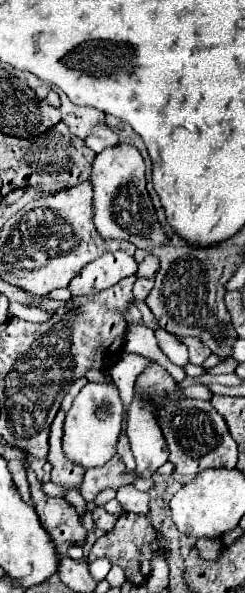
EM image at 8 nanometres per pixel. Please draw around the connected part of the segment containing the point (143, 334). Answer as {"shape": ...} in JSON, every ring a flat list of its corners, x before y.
{"shape":[[130,325,130,329,124,333,124,349,128,353,138,353,142,357,154,357,158,363,162,363,162,367,166,365,166,369,178,379,182,381,186,375,184,375,184,369,182,367,176,367,172,365,164,353,158,349,156,345,156,337,154,337,154,331,148,329,146,325]]}

